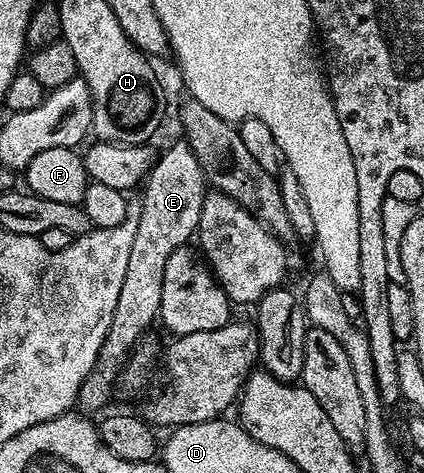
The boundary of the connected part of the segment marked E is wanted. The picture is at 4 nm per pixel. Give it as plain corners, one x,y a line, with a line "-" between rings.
177,140
176,143
173,144
172,147
169,148
168,151
165,152
164,155
157,157
155,161
153,161
146,177
142,182
142,191
144,190
144,199
138,202
140,208
140,215
138,216
138,232
134,236
134,245
130,248
130,261
126,263
126,277
122,280
122,288
120,289
118,295
118,308
114,308
114,320
110,320
110,332
106,332
106,340
102,340
102,348
98,352
98,360
94,364
94,368
90,372
90,376
86,376
86,380
82,380
82,388
78,392
78,396
76,397
76,401
78,403
79,409
84,412
92,412
88,410
100,410
103,411
108,401
112,398
112,389
115,388
116,382
118,386
118,379
123,375
125,366
128,365
128,359
132,356
132,351
136,349
137,346
141,345
144,333
147,332
148,329
152,326
152,321
155,323
157,321
158,315
160,313
160,305
162,304
162,276
165,275
165,267
166,260
169,259
170,254
174,252
175,249
178,249
180,246
188,246
190,240
188,237
195,235
197,233
200,217
202,216
202,204
204,203
204,196
206,193
206,179
204,173
202,172
202,168
198,164
198,160
194,152
190,149
187,142
183,140

